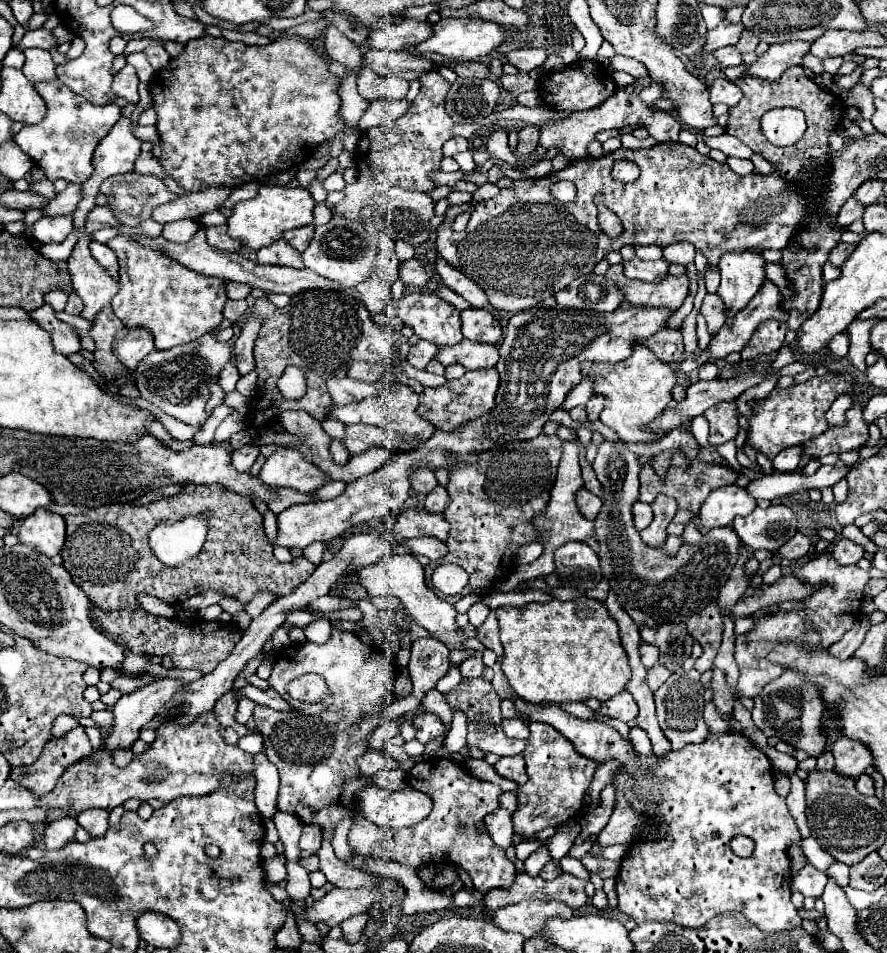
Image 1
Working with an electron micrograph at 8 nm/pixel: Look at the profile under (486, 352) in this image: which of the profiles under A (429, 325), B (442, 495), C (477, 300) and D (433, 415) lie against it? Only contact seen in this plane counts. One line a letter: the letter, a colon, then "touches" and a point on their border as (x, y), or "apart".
A: touches (451, 345)
B: apart
C: apart
D: touches (481, 369)

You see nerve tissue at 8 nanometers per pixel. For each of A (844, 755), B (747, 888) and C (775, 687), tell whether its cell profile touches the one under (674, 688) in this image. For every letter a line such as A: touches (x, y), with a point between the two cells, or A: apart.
A: apart
B: touches (692, 743)
C: apart

